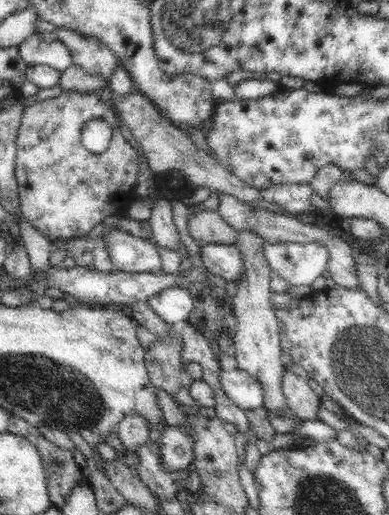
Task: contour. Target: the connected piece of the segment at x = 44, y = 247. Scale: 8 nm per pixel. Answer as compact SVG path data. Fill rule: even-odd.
M19 217L19 228L21 228L21 240L28 252L30 268L33 273L39 272L42 274L51 266L50 254L53 250L53 243L45 239L39 231L36 230L30 223L27 223L25 218Z

